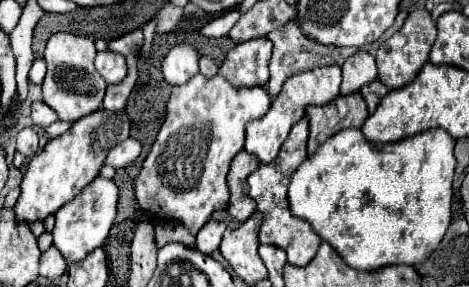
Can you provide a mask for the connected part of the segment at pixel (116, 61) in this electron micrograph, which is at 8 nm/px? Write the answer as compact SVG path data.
M104 50L96 54L96 70L108 84L118 84L126 76L126 60L122 54L116 54L112 50Z

